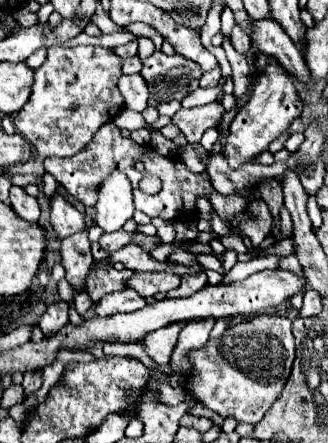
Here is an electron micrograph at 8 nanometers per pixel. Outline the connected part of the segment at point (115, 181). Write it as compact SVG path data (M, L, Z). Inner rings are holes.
M116 172L100 186L96 204L96 224L104 232L116 232L124 226L126 220L132 218L132 214L134 204L130 180L122 172Z

